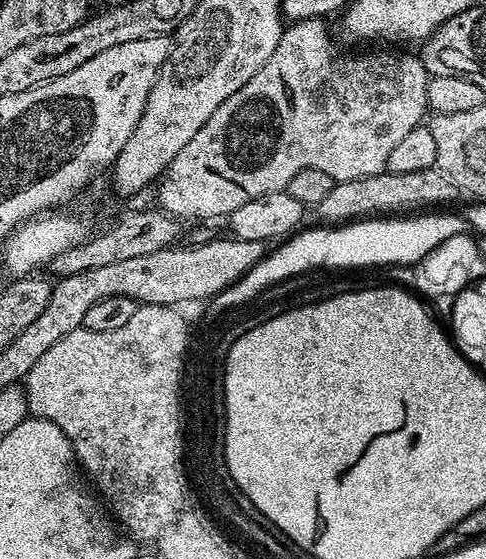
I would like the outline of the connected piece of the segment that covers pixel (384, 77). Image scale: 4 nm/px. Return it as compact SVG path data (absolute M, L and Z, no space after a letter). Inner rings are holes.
M305 18L302 22L293 22L282 29L279 44L275 52L271 52L271 60L267 60L267 64L263 64L263 68L259 68L259 72L255 72L255 76L251 76L251 80L247 80L247 84L243 84L243 88L239 88L235 96L227 96L227 100L223 100L223 104L215 108L211 120L207 120L207 124L203 124L203 128L199 128L199 132L191 136L187 148L183 148L183 152L179 152L175 160L171 160L168 170L156 187L156 190L158 189L156 205L160 209L178 220L221 217L224 219L233 214L235 208L247 204L247 200L284 190L287 184L291 184L291 176L295 176L295 172L301 171L302 168L320 168L323 172L327 172L327 176L331 176L334 182L359 180L363 176L375 176L385 170L387 156L403 141L403 136L407 136L411 128L422 125L424 118L421 117L429 110L427 84L431 75L417 56L413 56L413 59L405 58L402 62L393 54L357 54L354 58L348 58L343 51L337 50L325 24L327 24L325 18Z

